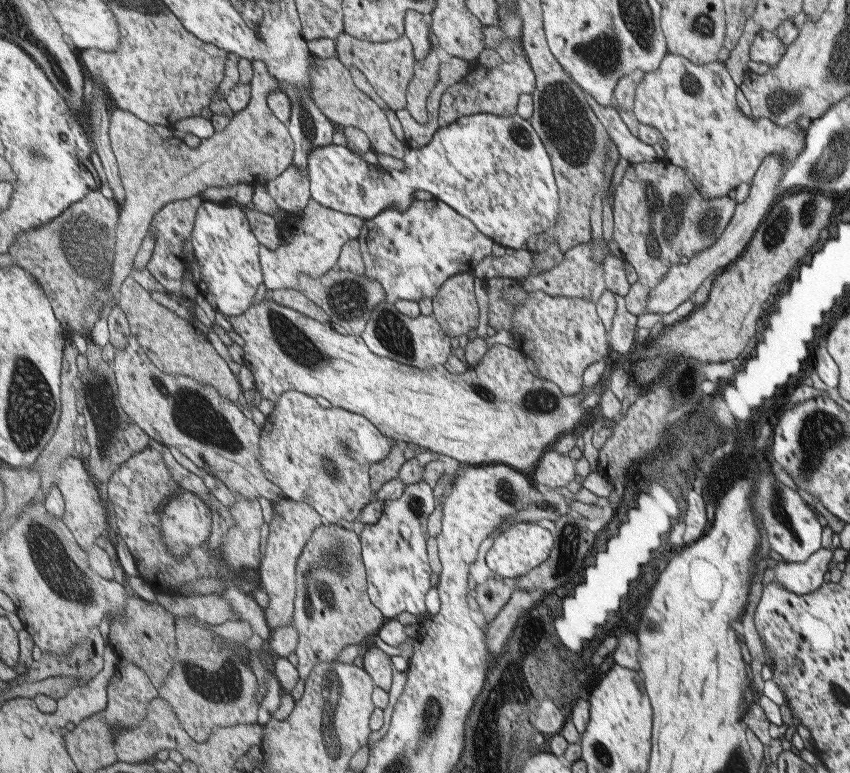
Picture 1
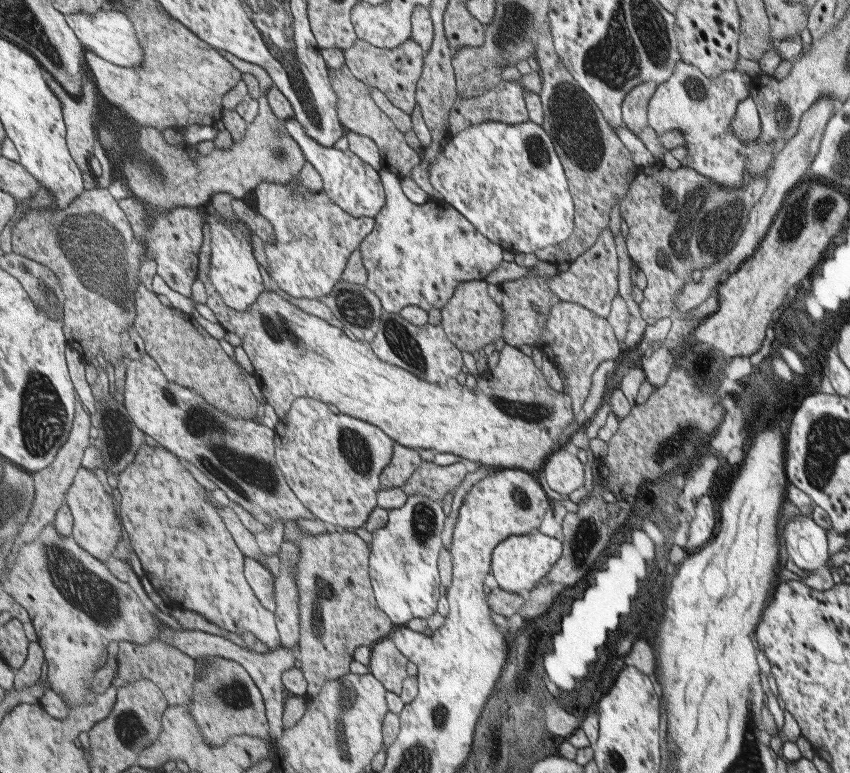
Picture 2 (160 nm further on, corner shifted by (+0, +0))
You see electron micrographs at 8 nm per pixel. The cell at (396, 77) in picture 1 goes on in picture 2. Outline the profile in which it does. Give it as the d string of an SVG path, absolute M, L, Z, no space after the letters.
M359 38L351 49L344 53L346 65L359 80L377 88L394 106L409 115L412 114L418 105L418 80L422 77L427 54L418 42L411 38L395 49L383 49Z

